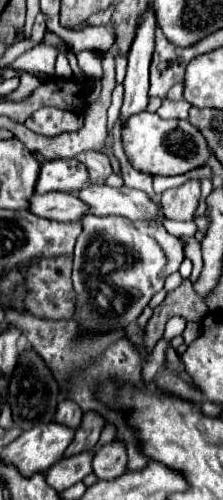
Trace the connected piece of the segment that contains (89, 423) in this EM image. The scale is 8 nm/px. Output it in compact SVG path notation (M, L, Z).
M88 411L84 415L84 419L82 419L82 425L76 431L74 441L66 449L64 457L70 457L70 455L76 455L76 453L80 453L84 449L94 447L98 443L98 439L100 439L100 433L102 433L104 425L106 425L106 419L102 415L98 415L96 411Z

